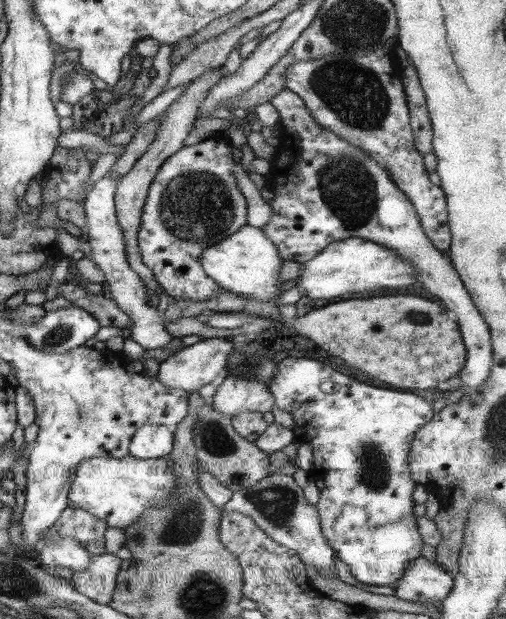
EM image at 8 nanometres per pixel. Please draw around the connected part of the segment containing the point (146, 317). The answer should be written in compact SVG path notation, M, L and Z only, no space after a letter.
M111 172L104 176L88 192L85 202L82 204L84 214L86 214L86 227L84 234L88 235L90 244L90 255L88 256L102 272L105 274L105 285L108 286L112 300L116 305L132 319L131 338L138 342L145 349L156 349L165 347L174 338L166 328L164 319L160 316L156 307L149 304L148 289L132 268L126 258L126 246L124 246L124 236L119 228L115 208L115 193L118 180Z

